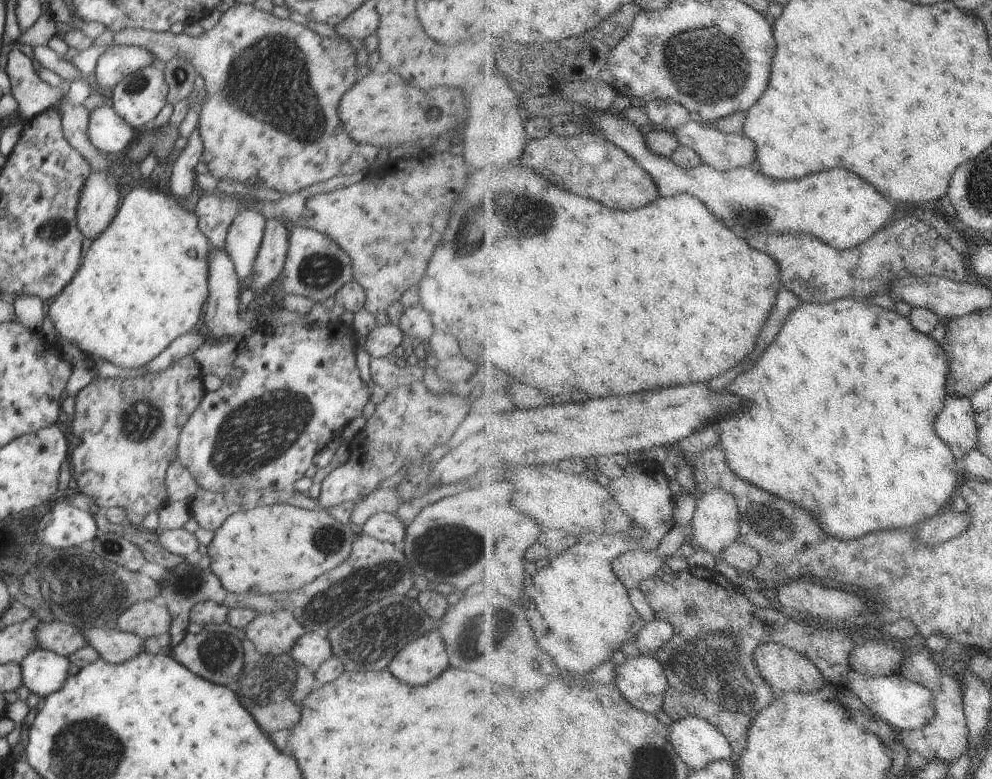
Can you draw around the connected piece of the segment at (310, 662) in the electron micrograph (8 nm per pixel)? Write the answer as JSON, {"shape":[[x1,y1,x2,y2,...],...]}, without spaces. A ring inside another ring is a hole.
{"shape":[[305,633,291,650,291,657,316,672,325,660,333,655,330,641,327,637,315,633]]}

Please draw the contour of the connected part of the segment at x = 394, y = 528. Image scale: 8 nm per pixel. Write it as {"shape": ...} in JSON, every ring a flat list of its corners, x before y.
{"shape":[[378,512,370,516,358,530,380,542,392,544,404,541,406,536,404,522,396,514,390,512]]}

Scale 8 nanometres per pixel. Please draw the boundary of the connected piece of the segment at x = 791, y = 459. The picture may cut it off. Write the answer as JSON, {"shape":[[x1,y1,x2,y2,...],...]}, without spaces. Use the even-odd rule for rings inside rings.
{"shape":[[854,298,840,300,828,306,820,304,804,304,794,316,788,320,786,328,770,348,770,352,759,360,754,370,748,370,744,376,740,375,727,388,726,392,738,394,746,398,746,408,740,412,728,414,718,424,722,429,721,446,726,449,728,460,732,470,748,482,752,482,760,488,766,488,768,492,794,502,798,506,804,506,812,510,826,532,844,538,854,540,862,538,866,534,878,532,878,530,900,530,900,528,912,528,920,526,930,516,938,515,940,508,948,502,952,492,956,490,958,474,954,470,954,455,950,452,948,444,938,438,935,424,938,414,944,410,947,392,946,384,949,375,949,359,942,346,930,336,920,332,910,316,904,316,896,311,890,311,878,305,868,306,864,302,858,302]]}

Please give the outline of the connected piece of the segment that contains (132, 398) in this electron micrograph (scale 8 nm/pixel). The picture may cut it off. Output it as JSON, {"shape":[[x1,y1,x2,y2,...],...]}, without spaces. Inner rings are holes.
{"shape":[[188,355,157,373,146,372,144,375,130,377,129,379,108,377,91,382,80,390,75,397,75,414,71,417,74,436,80,440,80,443,72,450,71,462,74,469,73,482,77,484,79,492,93,498,97,507,104,506,109,509,112,506,120,506,120,508,126,508,127,521,134,522,134,524,140,524,152,510,159,510,160,502,167,500,165,476,170,465,174,460,177,460,180,432,182,432,183,426,190,420,192,414,196,412,196,408,198,408,203,395,206,393,203,387,203,376,200,365,192,355]]}

